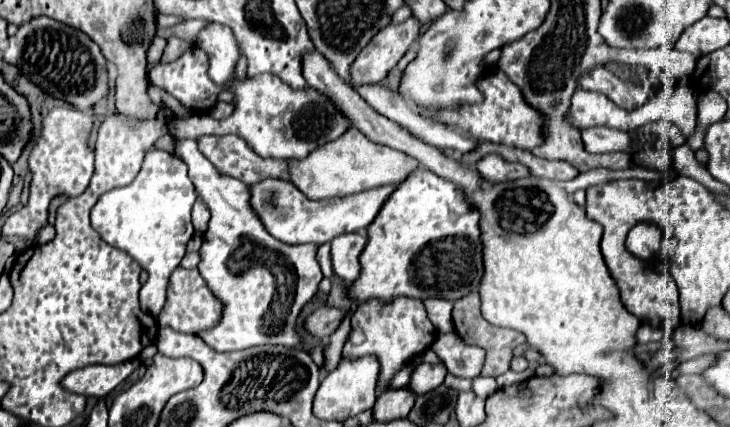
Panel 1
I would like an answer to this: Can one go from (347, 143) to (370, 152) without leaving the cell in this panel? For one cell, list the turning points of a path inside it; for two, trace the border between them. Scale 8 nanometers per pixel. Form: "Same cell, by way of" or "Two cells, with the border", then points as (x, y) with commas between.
Same cell, by way of (359, 146)

